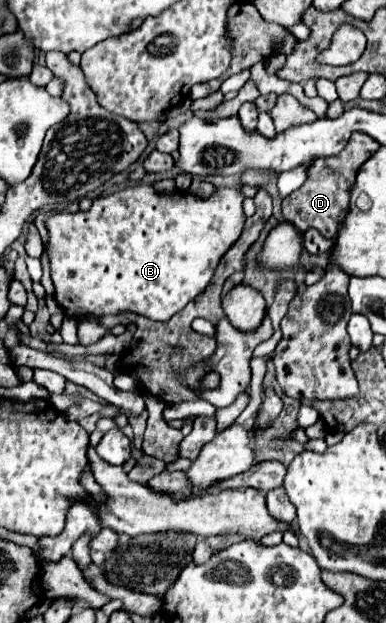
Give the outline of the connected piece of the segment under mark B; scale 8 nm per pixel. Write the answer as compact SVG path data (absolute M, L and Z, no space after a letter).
M140 184L140 186L132 186L120 192L114 192L110 196L98 196L88 212L60 212L54 216L46 218L46 230L48 230L48 242L44 244L44 252L50 260L50 276L54 282L54 298L58 302L58 306L64 310L64 314L68 318L82 318L82 316L94 316L94 318L102 318L102 316L116 316L120 312L134 312L140 316L146 316L150 320L156 322L166 322L170 320L176 312L180 312L190 300L194 300L198 294L204 292L204 288L210 284L214 270L220 262L220 258L228 252L230 244L234 244L244 228L244 210L242 210L242 200L244 200L244 192L240 188L216 188L208 198L200 198L194 196L186 190L178 192L170 192L170 194L158 194L150 184Z

